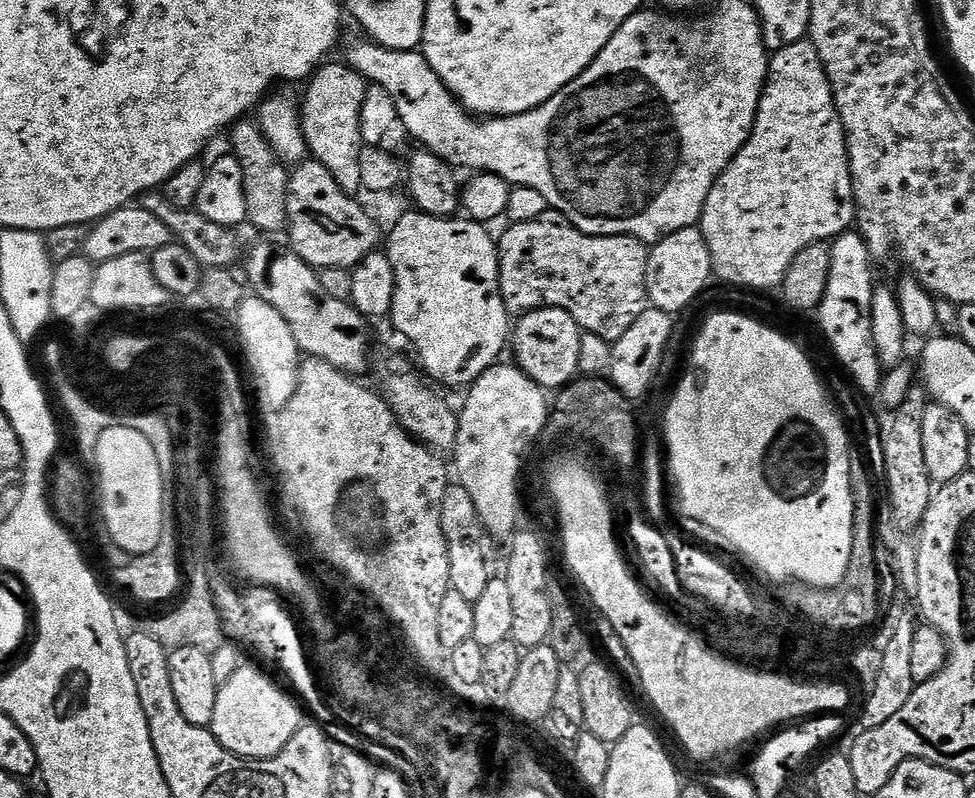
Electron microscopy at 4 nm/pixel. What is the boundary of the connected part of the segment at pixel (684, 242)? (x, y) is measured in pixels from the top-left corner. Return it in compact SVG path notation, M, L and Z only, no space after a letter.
M699 227L678 230L651 245L646 266L648 303L663 312L677 314L699 298L700 291L713 276L710 246L706 246L706 238Z

